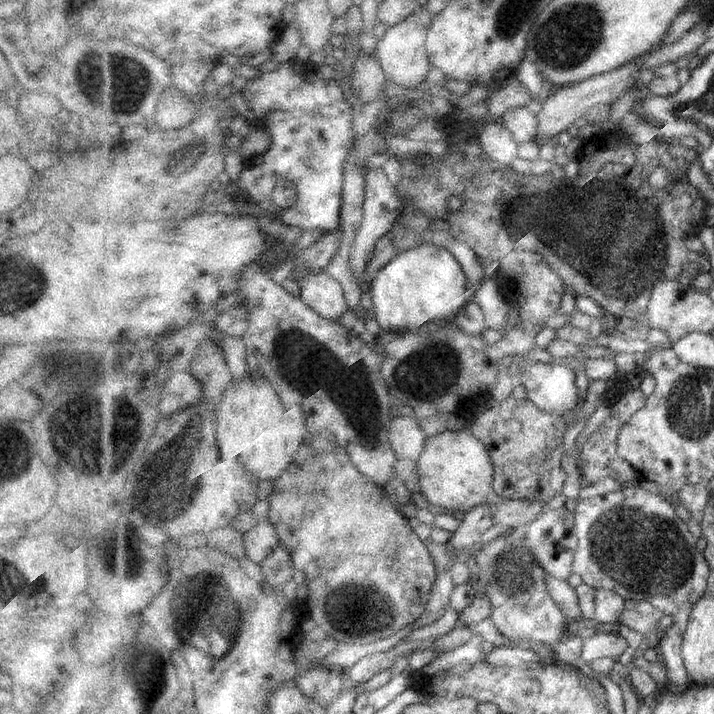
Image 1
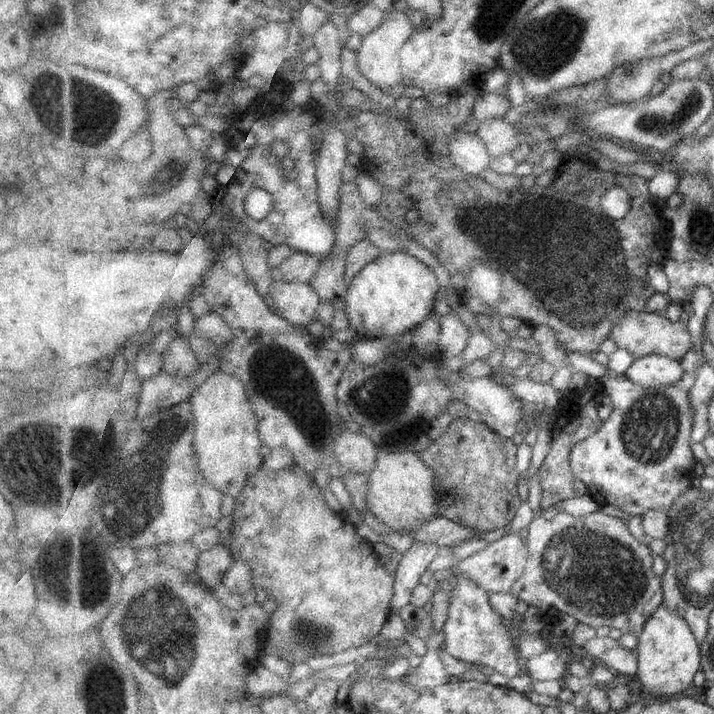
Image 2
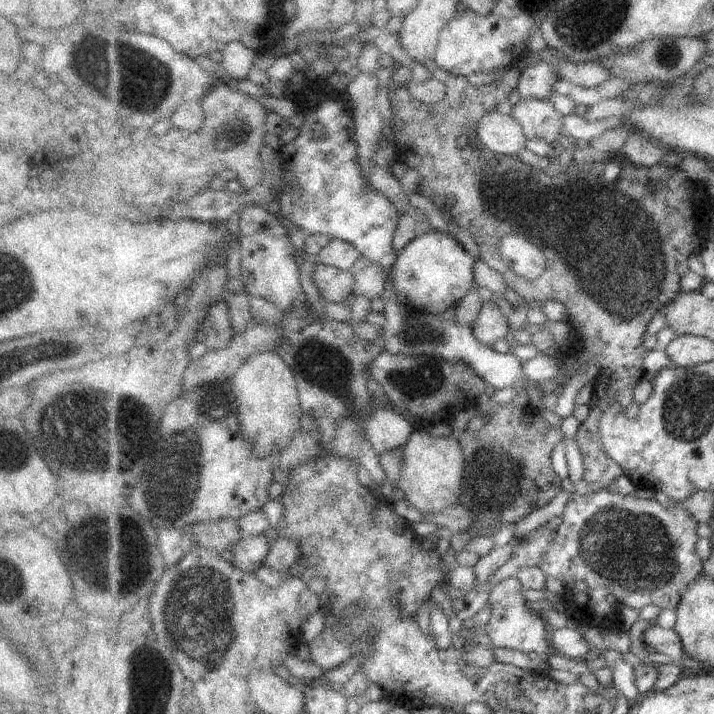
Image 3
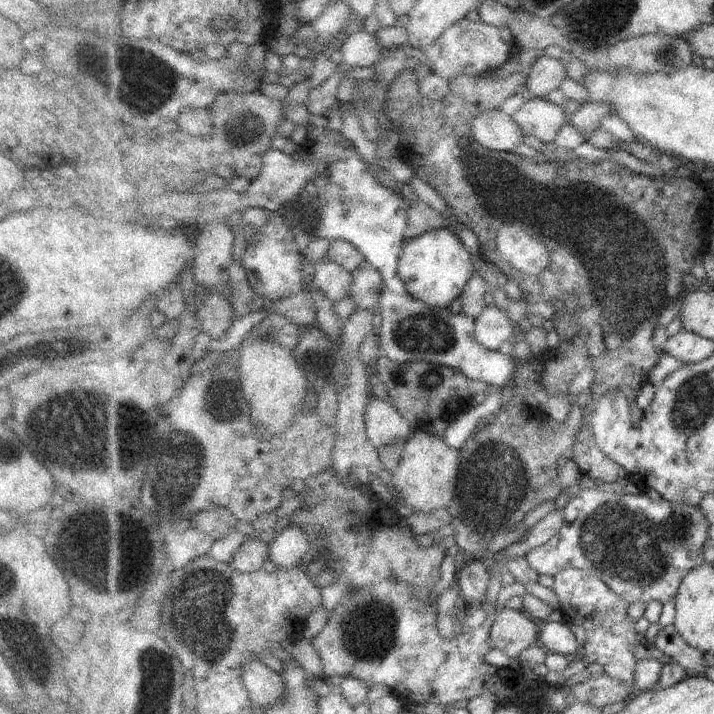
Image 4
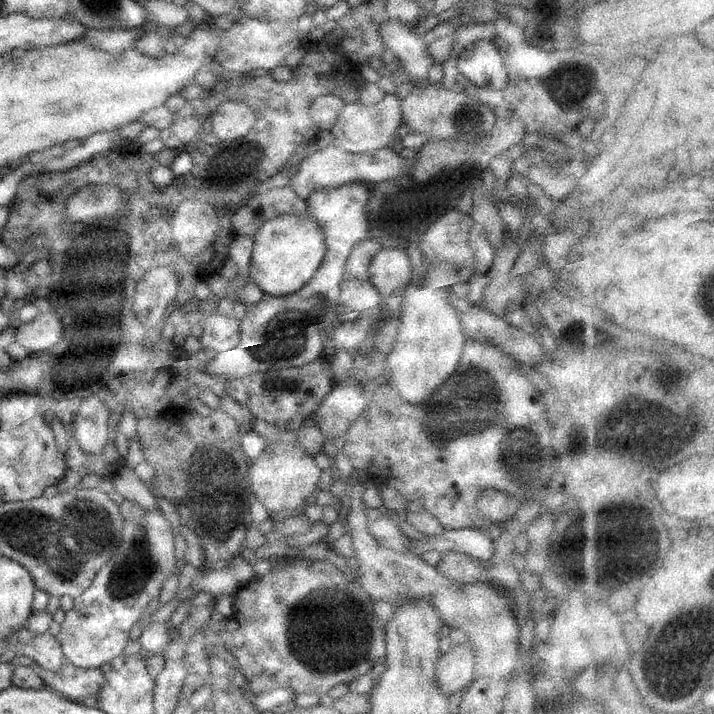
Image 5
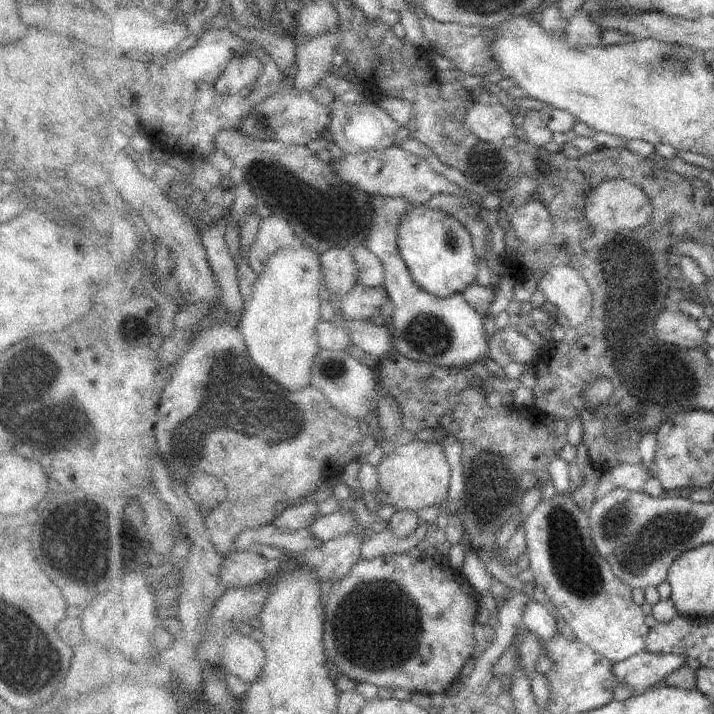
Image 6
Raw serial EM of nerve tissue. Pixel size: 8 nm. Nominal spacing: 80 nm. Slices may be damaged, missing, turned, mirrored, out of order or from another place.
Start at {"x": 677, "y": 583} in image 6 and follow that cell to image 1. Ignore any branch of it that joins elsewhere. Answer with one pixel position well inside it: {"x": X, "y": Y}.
{"x": 713, "y": 641}

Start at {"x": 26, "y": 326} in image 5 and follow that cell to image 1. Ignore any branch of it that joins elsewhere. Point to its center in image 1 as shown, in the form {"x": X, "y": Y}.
{"x": 703, "y": 351}

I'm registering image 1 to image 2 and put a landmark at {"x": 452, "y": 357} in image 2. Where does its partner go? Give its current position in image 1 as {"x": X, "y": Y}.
{"x": 496, "y": 335}

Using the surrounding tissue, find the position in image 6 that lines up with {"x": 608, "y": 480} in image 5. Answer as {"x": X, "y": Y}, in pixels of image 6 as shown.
{"x": 96, "y": 477}

